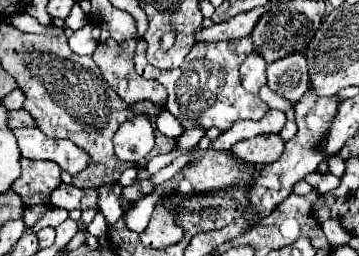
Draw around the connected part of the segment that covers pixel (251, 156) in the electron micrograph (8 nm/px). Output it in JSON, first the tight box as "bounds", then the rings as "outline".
{"bounds":[232,135,284,165],"outline":[[[256,135],[252,139],[244,139],[232,147],[232,153],[254,165],[268,165],[280,159],[284,151],[284,139],[280,135]]]}

